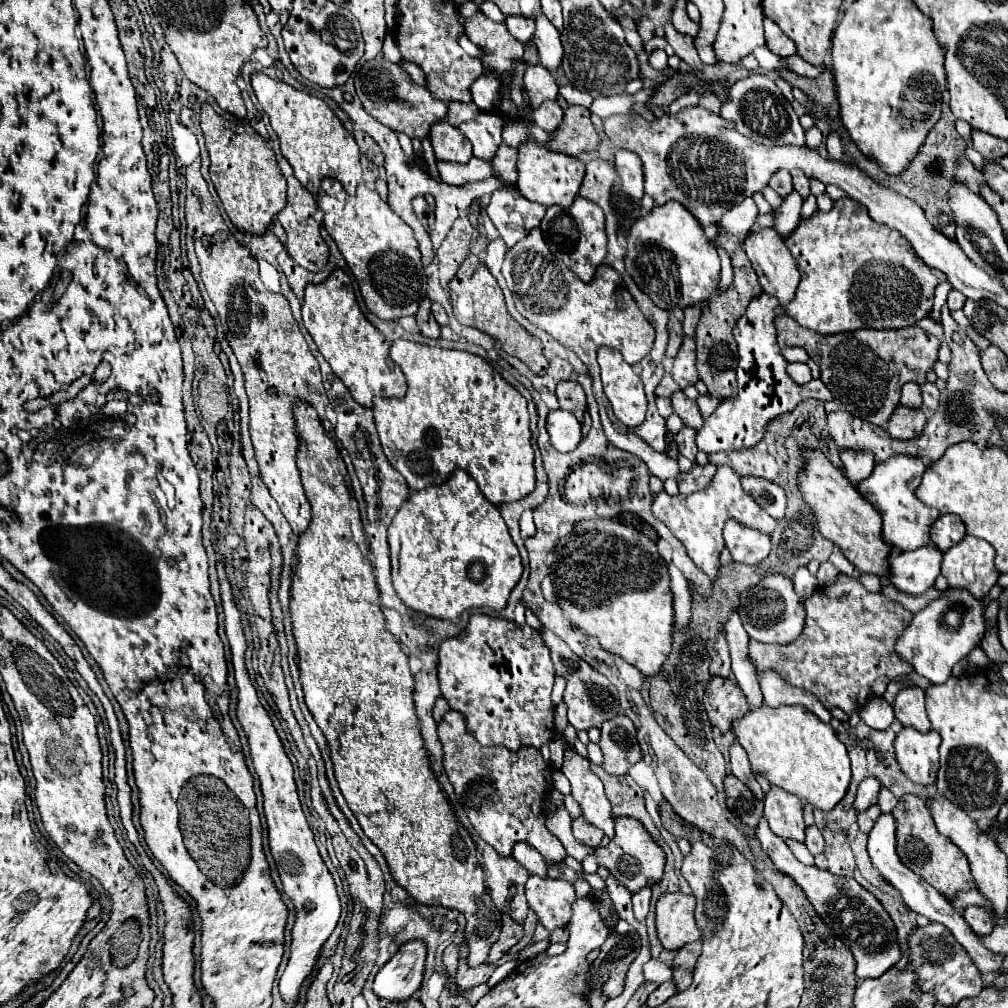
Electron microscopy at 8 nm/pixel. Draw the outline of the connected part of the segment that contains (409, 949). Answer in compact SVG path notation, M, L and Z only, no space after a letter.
M410 940L398 948L398 952L378 970L374 978L374 994L382 1000L408 1000L422 984L426 960L426 944L422 940Z

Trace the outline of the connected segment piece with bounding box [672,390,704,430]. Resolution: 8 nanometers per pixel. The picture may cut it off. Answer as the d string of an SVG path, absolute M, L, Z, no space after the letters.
M676 390L672 394L672 404L674 404L674 412L684 420L686 426L696 428L696 430L702 428L704 420L702 420L702 414L698 410L696 400L690 400L690 398L686 398L686 394L682 390Z

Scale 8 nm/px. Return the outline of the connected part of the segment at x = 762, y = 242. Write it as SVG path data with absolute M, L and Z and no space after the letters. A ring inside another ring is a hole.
M766 228L766 230L760 230L760 234L750 234L748 240L746 240L746 246L744 246L750 262L752 262L752 268L758 276L758 282L762 286L762 290L770 296L776 296L780 306L784 308L796 294L796 288L798 288L798 280L800 280L800 272L796 268L796 260L792 258L790 250L786 248L784 244L784 236L778 234L774 228Z

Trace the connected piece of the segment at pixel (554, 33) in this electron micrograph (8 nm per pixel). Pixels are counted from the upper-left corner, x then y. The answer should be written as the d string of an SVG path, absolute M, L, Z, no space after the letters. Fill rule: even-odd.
M538 14L534 18L536 22L536 32L532 42L538 48L538 56L540 56L540 64L546 66L550 72L554 72L560 62L562 62L562 44L560 44L560 32L548 22L546 16Z

